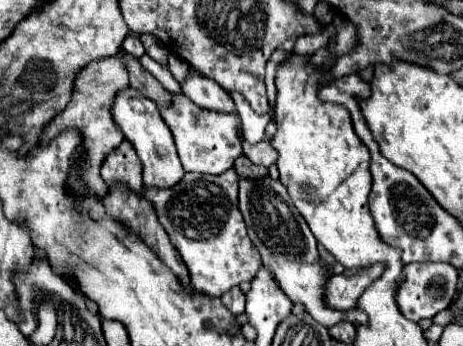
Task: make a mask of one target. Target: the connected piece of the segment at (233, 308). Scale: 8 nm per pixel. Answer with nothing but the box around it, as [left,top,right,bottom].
[221,287,245,315]

